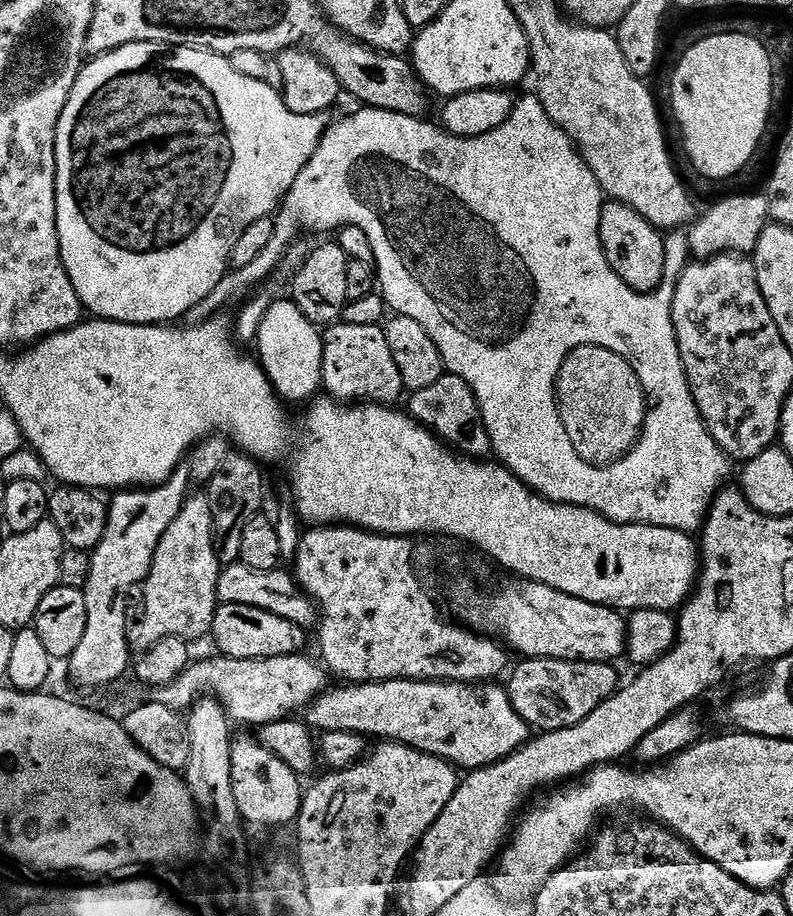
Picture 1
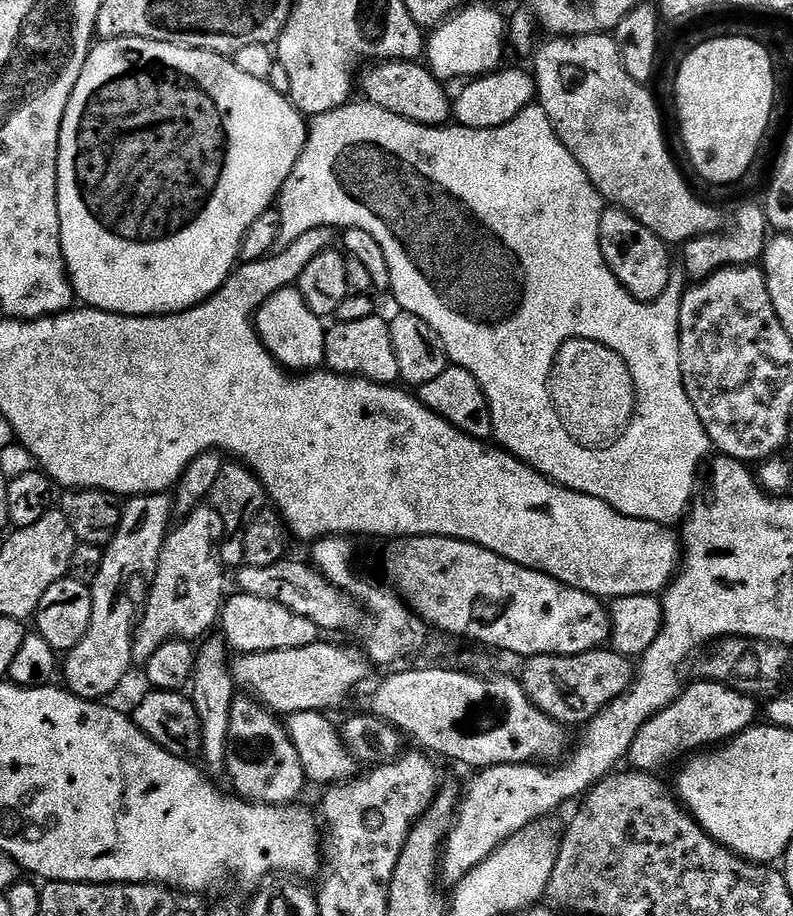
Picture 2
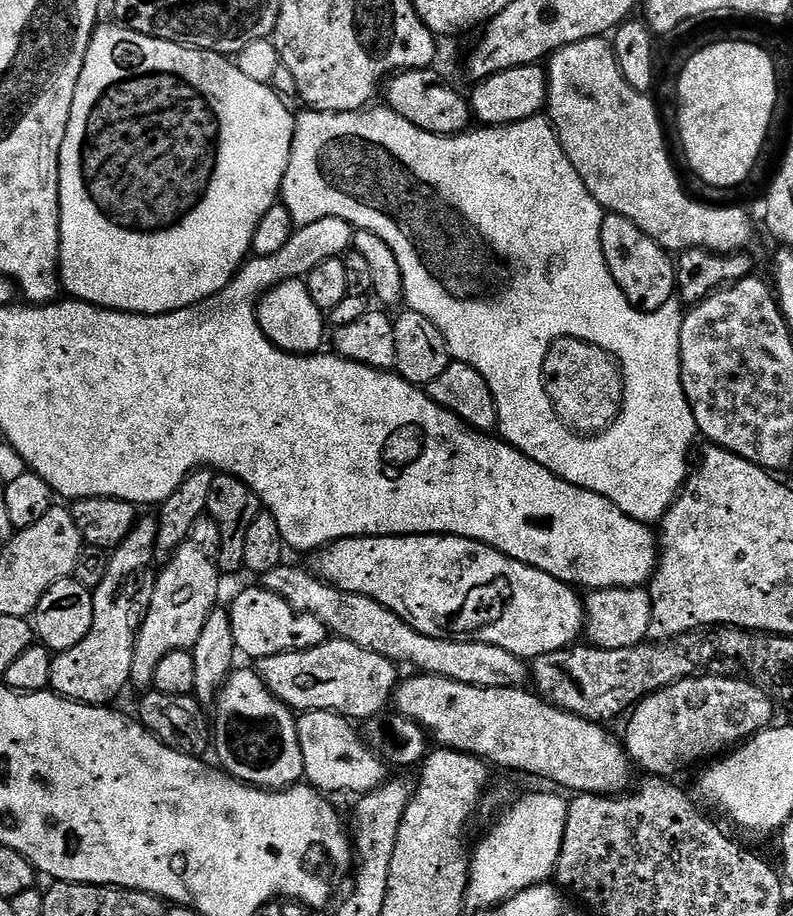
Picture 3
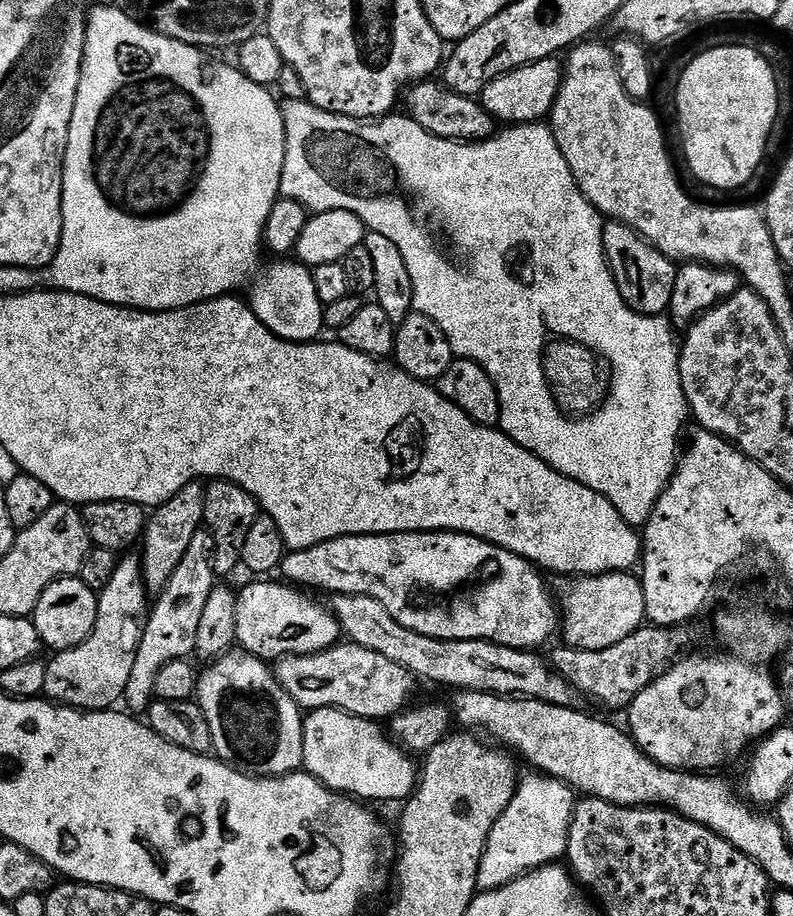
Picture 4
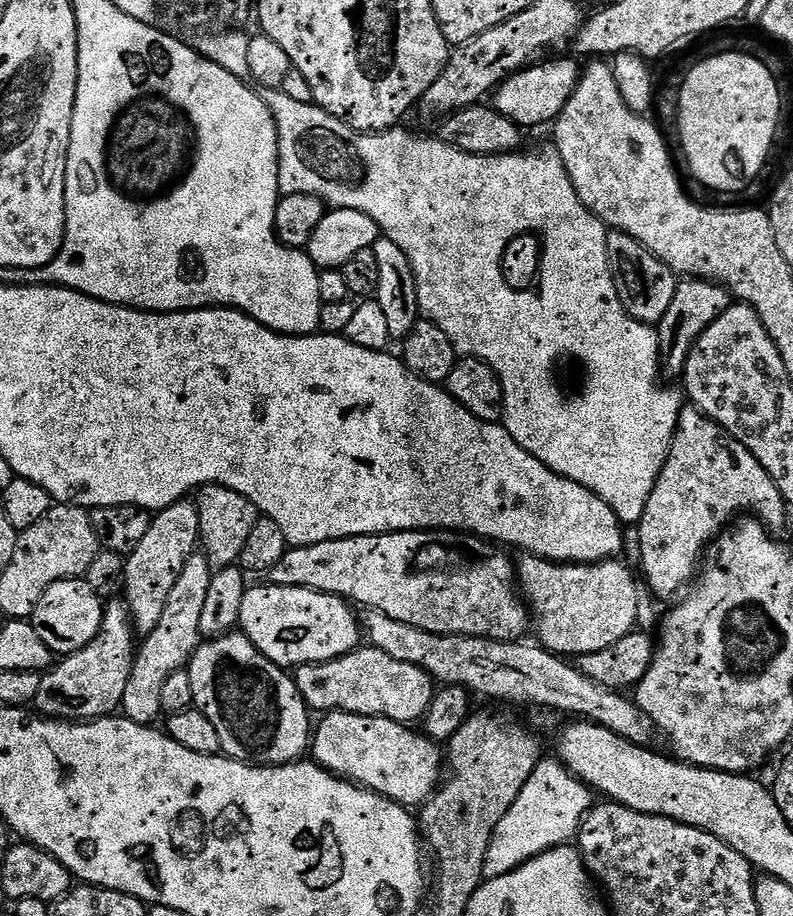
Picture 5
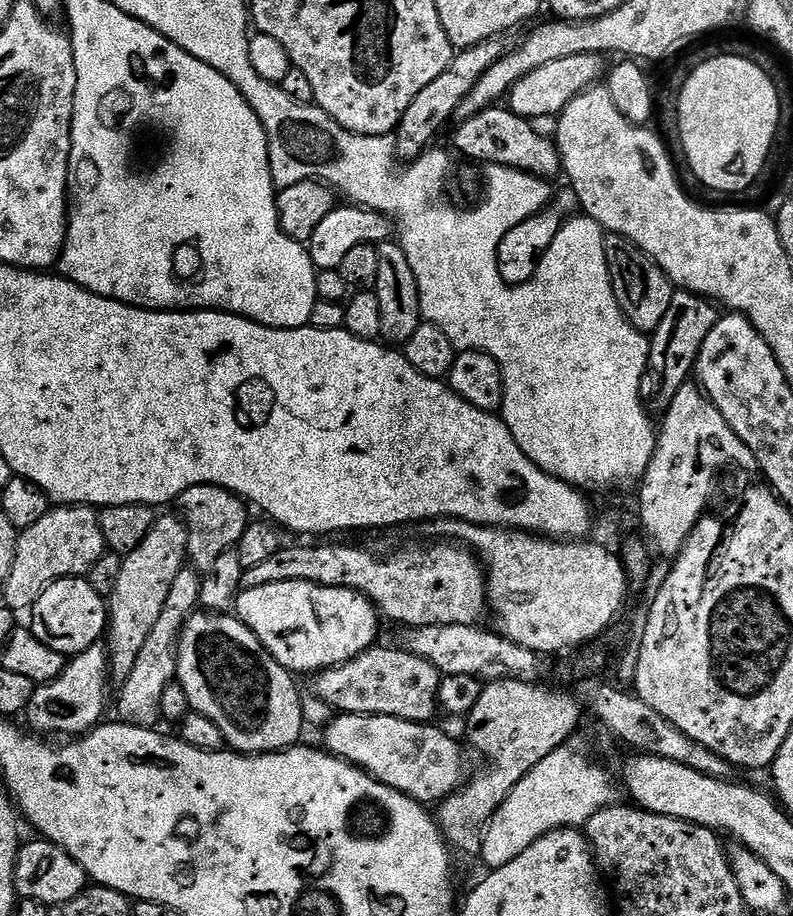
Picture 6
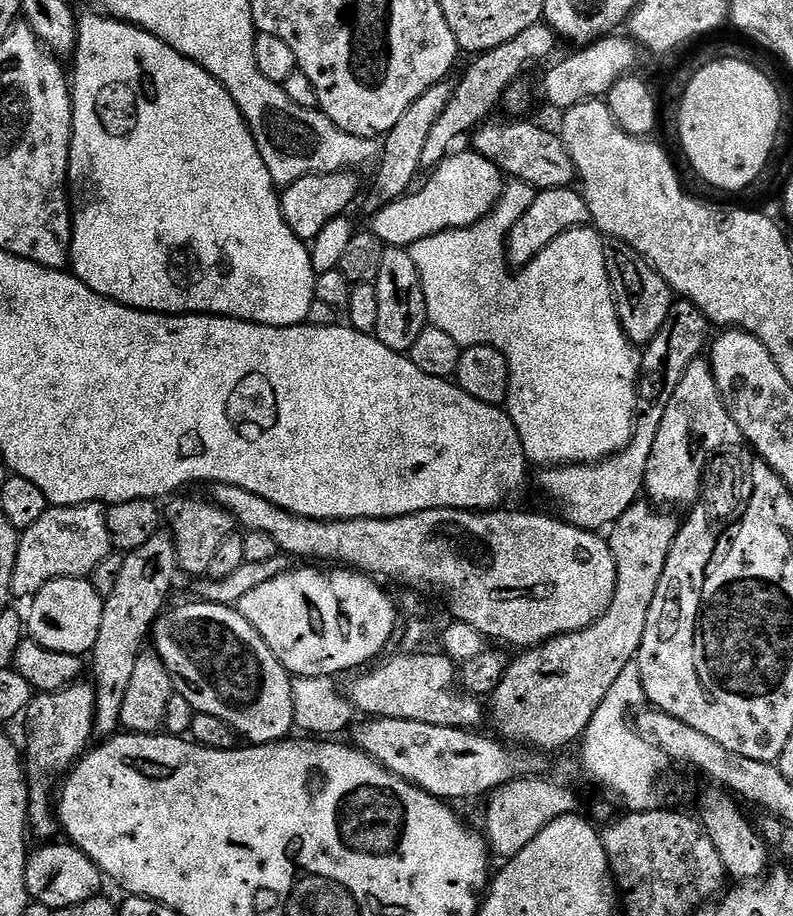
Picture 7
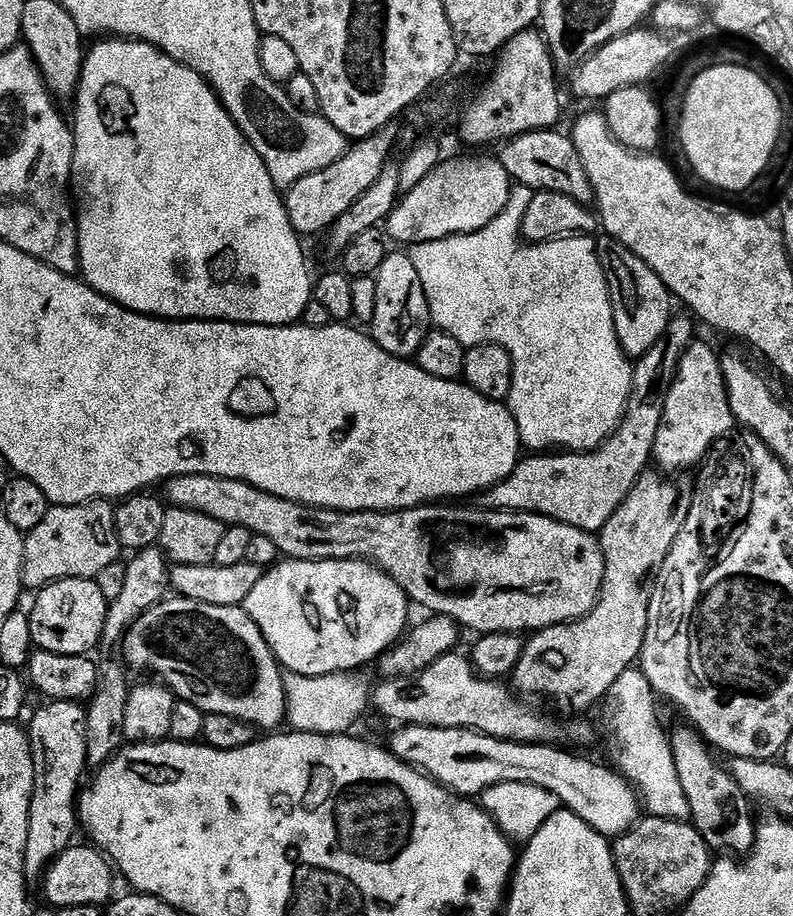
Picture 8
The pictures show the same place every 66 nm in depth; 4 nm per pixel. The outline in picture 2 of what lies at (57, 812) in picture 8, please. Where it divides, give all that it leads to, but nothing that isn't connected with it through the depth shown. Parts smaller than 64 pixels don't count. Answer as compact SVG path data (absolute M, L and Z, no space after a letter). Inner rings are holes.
M171 495L133 496L123 505L120 526L104 549L102 570L90 586L90 626L71 652L62 660L62 680L68 691L84 700L103 701L128 676L132 662L132 633L138 620L138 605L147 597L158 570L160 555L174 524Z

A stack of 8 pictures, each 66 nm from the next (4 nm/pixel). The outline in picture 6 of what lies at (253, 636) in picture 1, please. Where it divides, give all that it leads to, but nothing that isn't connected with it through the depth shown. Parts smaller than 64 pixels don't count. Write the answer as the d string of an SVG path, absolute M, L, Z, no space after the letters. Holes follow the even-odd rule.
M270 582L270 586L258 586L241 591L234 605L235 615L266 646L266 650L283 668L293 674L309 672L315 674L326 668L336 668L345 664L377 643L381 617L375 604L360 592L349 588L331 588L310 582Z

